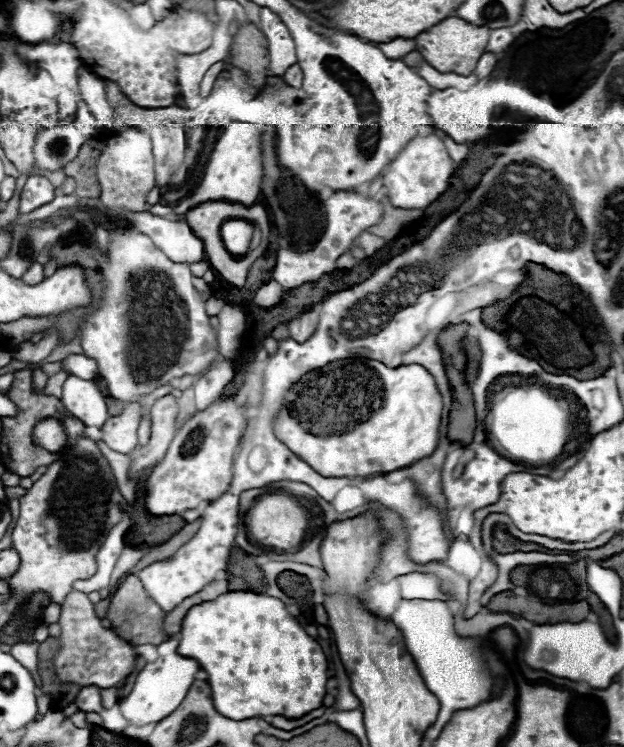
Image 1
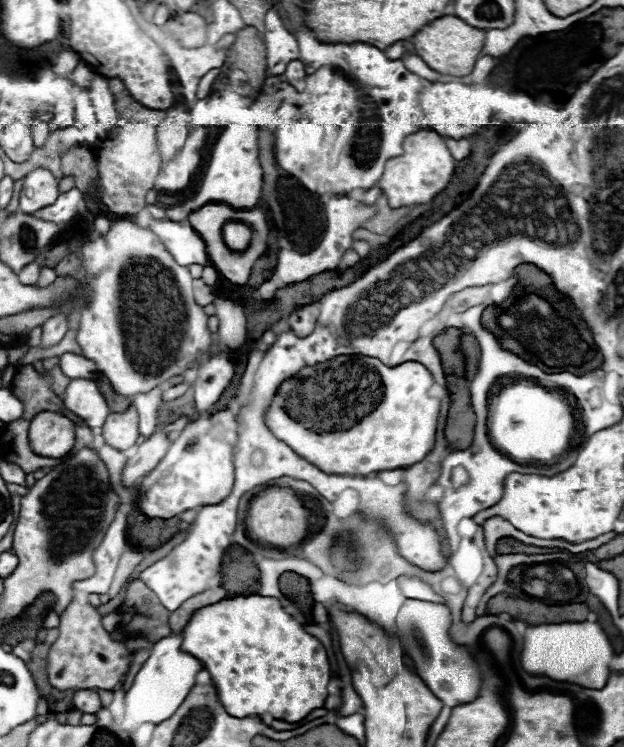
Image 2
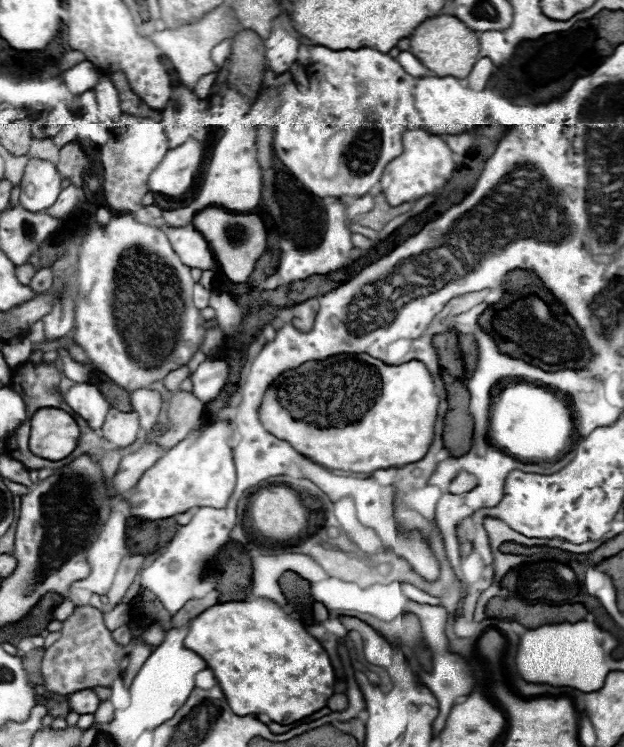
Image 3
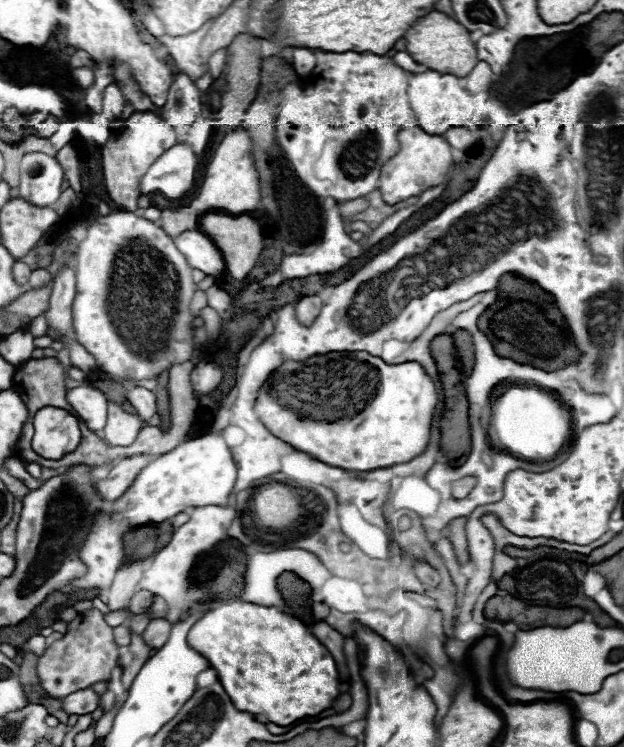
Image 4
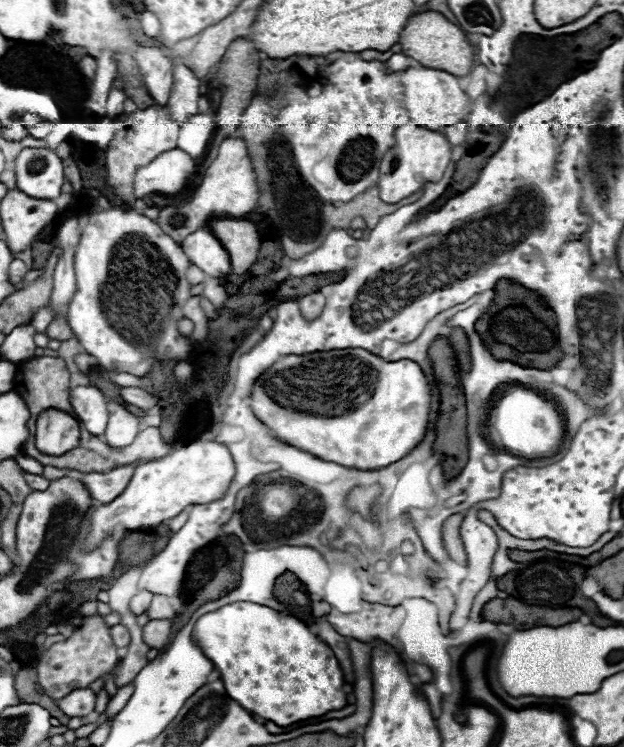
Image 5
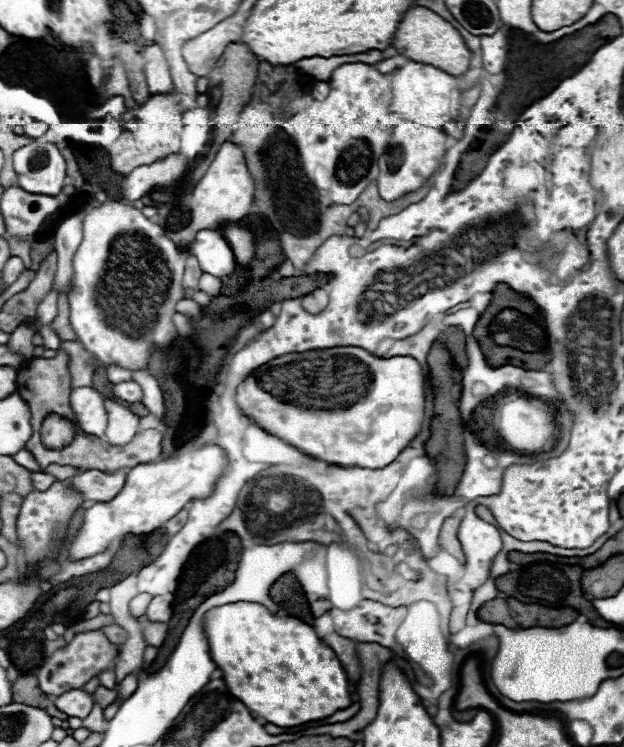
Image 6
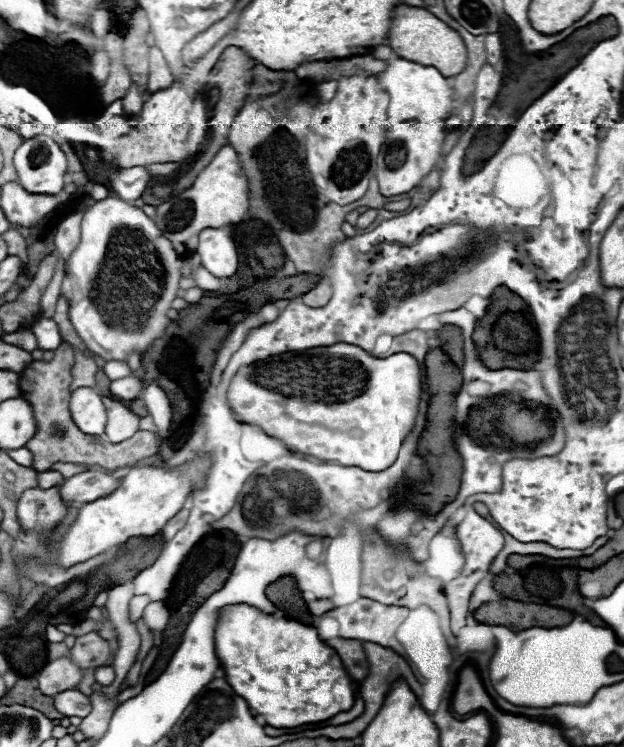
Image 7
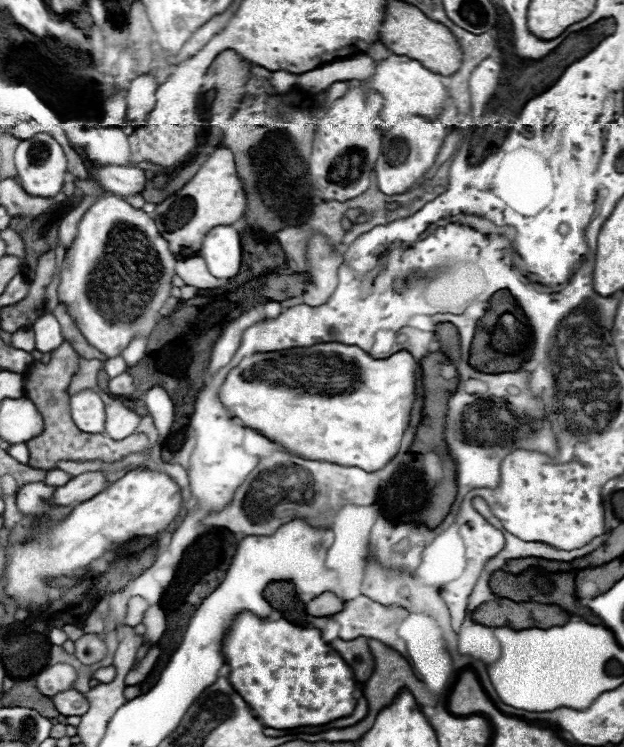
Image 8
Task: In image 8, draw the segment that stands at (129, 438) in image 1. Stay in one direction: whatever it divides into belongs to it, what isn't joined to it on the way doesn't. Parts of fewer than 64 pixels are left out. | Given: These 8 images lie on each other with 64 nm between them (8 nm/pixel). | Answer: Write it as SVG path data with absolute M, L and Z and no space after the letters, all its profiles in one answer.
M98 390L104 406L106 406L106 434L114 440L122 440L130 434L134 434L140 416L132 410L128 410L120 400L112 398L108 392Z

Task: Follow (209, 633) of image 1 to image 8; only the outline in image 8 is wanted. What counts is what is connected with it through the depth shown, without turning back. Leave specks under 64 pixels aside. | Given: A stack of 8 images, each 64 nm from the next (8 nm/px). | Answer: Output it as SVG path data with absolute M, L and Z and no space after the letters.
M244 612L224 640L224 654L230 664L228 680L232 688L268 728L322 726L350 716L356 708L354 672L342 656L336 658L338 652L322 640L316 628L300 628L284 618L262 620Z

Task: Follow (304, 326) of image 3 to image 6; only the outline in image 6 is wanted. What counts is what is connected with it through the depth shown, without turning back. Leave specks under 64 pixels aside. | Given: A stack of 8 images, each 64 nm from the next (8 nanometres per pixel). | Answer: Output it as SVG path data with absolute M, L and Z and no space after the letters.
M318 288L318 290L314 290L314 292L306 294L306 296L302 296L302 306L304 306L308 312L312 312L312 314L324 310L326 304L328 304L328 292L322 290L322 288Z

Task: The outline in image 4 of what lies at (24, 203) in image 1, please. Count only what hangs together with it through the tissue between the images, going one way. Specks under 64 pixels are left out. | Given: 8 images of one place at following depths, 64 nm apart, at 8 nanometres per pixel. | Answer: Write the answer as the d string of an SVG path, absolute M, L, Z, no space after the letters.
M26 152L20 160L20 196L36 206L52 206L62 192L64 172L54 156Z

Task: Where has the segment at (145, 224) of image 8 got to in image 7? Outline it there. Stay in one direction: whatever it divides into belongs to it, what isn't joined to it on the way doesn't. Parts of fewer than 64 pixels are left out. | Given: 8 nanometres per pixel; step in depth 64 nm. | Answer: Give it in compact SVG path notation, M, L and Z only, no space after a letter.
M108 196L90 206L80 224L80 244L70 254L68 272L60 288L62 296L70 302L70 322L88 350L104 360L126 360L134 348L144 352L152 340L160 338L170 322L166 310L176 298L178 280L182 278L180 264L182 258L176 254L170 240L162 236L154 220L140 208L130 206L116 196Z

